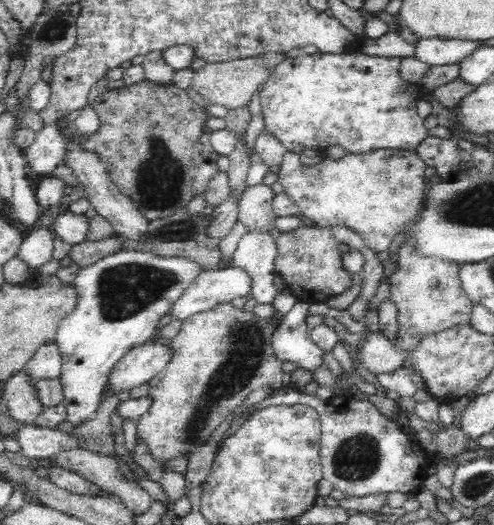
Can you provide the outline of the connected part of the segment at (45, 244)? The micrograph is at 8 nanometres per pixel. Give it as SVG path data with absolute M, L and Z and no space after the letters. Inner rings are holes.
M47 228L33 230L29 236L23 236L23 244L19 248L19 258L29 264L33 270L39 270L43 264L53 260L55 252L55 236Z

